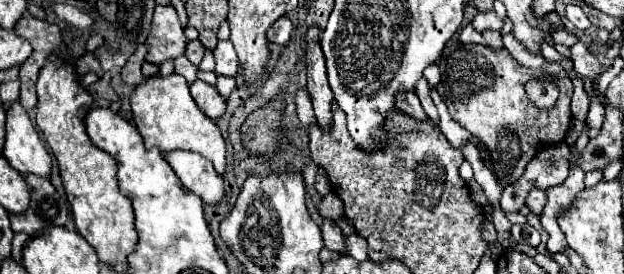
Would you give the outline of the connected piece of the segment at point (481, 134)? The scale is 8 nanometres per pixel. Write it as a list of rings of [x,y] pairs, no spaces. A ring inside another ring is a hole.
[[[449,43],[439,59],[441,83],[437,87],[439,95],[445,99],[451,117],[467,129],[489,153],[489,169],[493,171],[497,183],[501,187],[509,187],[525,173],[529,159],[537,153],[539,147],[561,143],[567,135],[571,115],[571,95],[573,83],[565,69],[553,67],[549,75],[553,75],[559,87],[557,105],[549,111],[537,109],[531,105],[525,93],[525,83],[535,75],[543,79],[541,69],[521,67],[509,51],[491,51],[485,45],[463,45]]]

